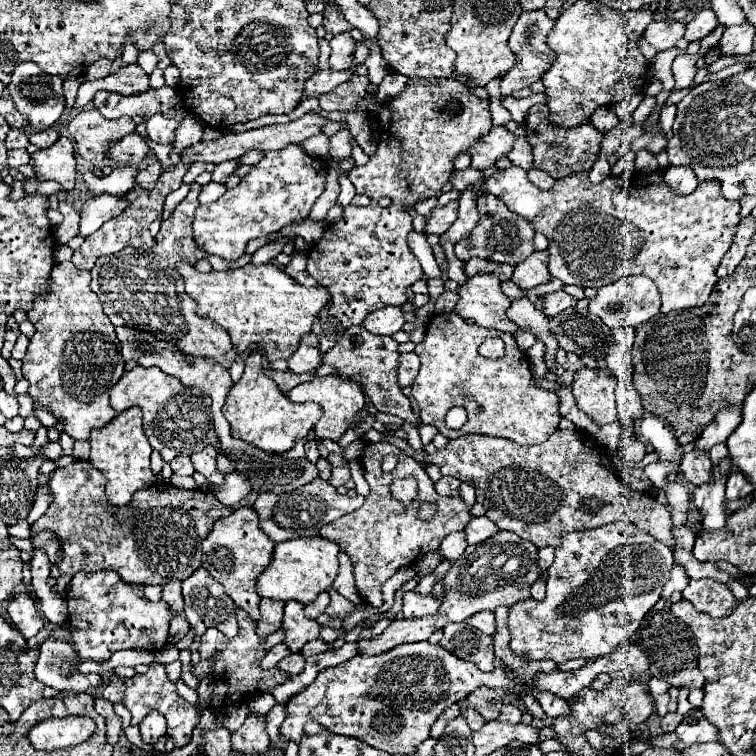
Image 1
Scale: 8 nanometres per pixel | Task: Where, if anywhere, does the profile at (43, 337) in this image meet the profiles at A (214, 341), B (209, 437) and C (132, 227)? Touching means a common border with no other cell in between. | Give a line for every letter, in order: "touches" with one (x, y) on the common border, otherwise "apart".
A: touches (99, 300)
B: touches (110, 391)
C: touches (79, 268)

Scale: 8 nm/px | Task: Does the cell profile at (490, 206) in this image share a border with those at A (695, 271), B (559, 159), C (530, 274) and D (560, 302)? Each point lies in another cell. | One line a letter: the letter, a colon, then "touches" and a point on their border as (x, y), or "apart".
A: touches (510, 209)
B: apart
C: touches (524, 259)
D: apart

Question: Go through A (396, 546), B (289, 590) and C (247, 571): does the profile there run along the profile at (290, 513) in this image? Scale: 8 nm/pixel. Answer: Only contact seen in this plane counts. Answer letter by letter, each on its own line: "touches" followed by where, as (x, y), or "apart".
A: touches (341, 516)
B: touches (297, 538)
C: touches (261, 528)

